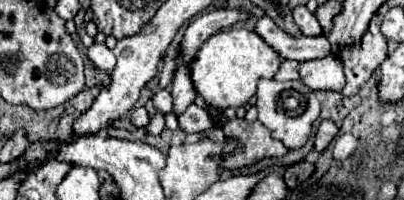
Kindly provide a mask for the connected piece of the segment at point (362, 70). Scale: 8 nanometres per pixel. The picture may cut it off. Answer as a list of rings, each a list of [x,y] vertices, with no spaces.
[[[372,17],[370,27],[360,43],[340,47],[338,57],[344,65],[346,75],[346,85],[340,93],[344,97],[352,97],[364,87],[374,69],[386,59],[386,39],[380,33],[380,17]]]

